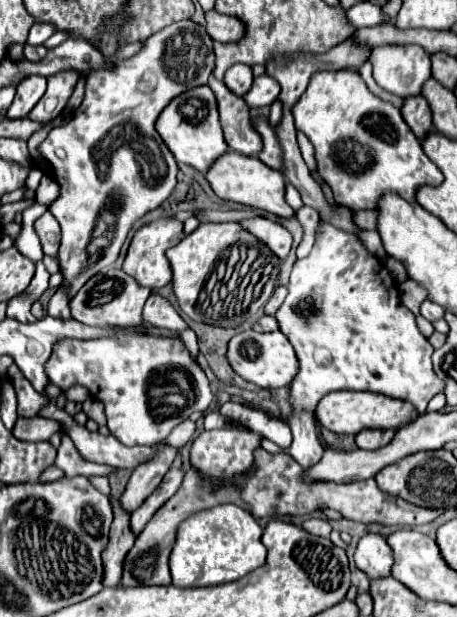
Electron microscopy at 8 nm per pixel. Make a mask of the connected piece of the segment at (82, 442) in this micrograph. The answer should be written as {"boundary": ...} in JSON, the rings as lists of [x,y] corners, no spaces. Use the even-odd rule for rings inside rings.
{"boundary":[[[50,399],[50,405],[44,407],[40,415],[62,421],[64,431],[74,441],[80,455],[88,461],[110,465],[114,469],[134,469],[154,455],[152,447],[126,447],[114,435],[104,437],[100,433],[90,433],[86,427],[74,423],[74,419],[66,411],[60,411],[56,407],[56,399]]]}

